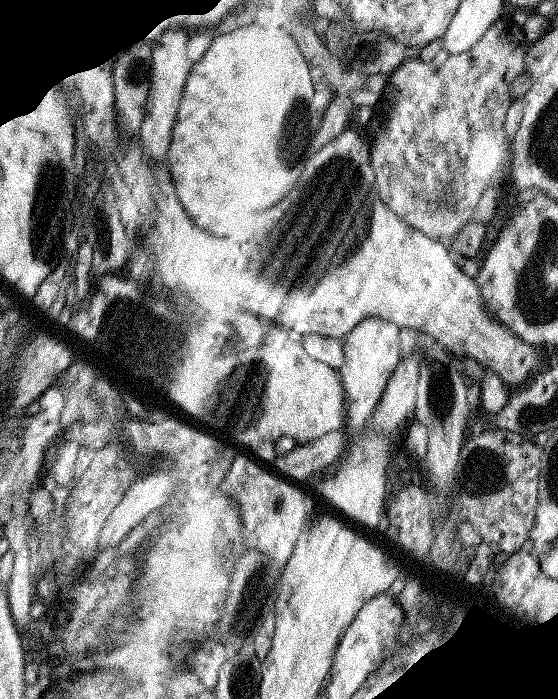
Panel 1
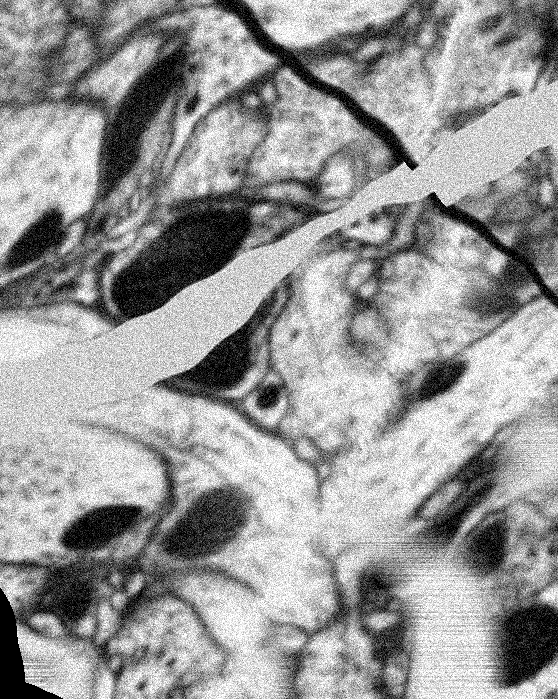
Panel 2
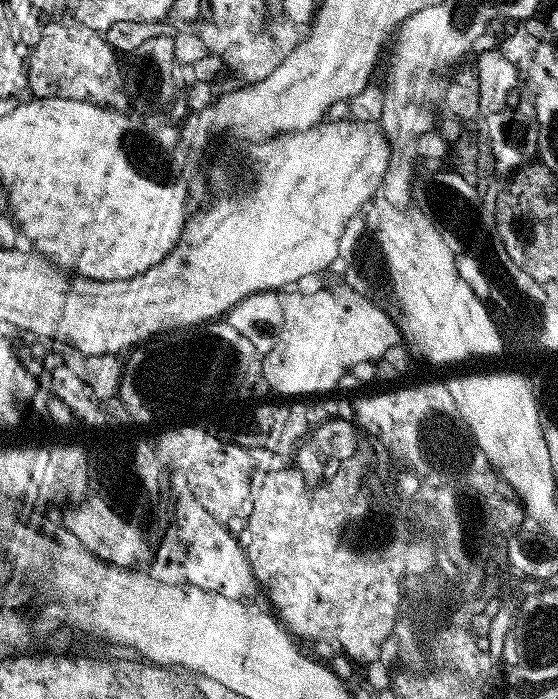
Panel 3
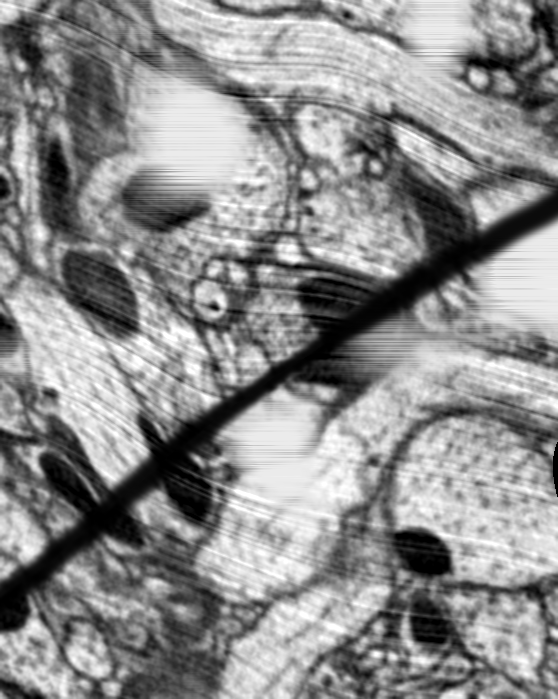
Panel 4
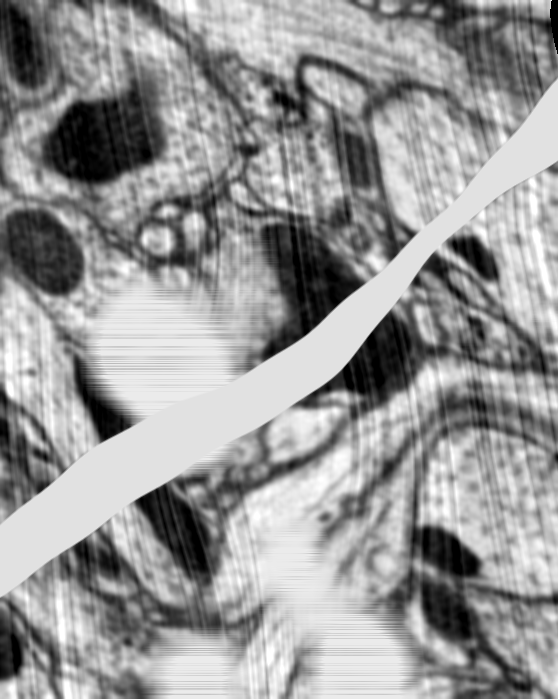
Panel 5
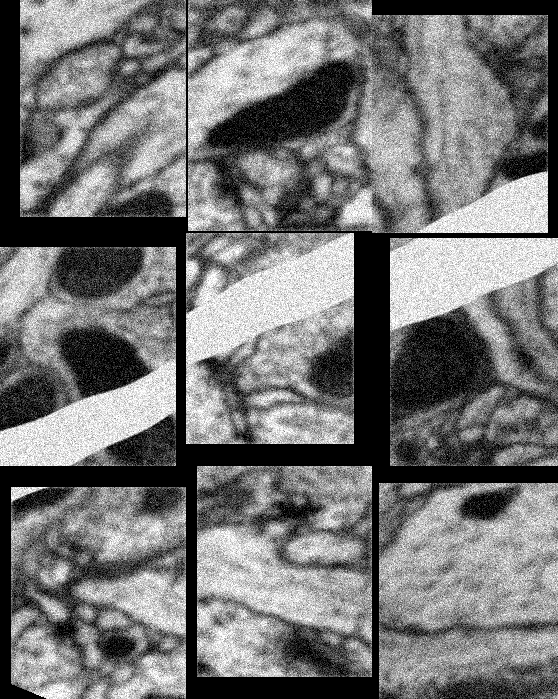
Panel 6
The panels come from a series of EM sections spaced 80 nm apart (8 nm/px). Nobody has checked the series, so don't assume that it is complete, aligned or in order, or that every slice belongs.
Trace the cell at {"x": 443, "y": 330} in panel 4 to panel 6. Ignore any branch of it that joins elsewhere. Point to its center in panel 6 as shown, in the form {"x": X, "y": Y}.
{"x": 478, "y": 411}

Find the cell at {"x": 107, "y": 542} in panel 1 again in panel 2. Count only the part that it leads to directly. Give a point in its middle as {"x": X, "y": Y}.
{"x": 337, "y": 179}

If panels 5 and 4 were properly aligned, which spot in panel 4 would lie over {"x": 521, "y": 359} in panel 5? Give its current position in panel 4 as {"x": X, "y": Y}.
{"x": 525, "y": 346}

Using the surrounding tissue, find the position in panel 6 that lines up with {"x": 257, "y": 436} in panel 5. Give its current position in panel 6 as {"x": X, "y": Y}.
{"x": 339, "y": 209}

